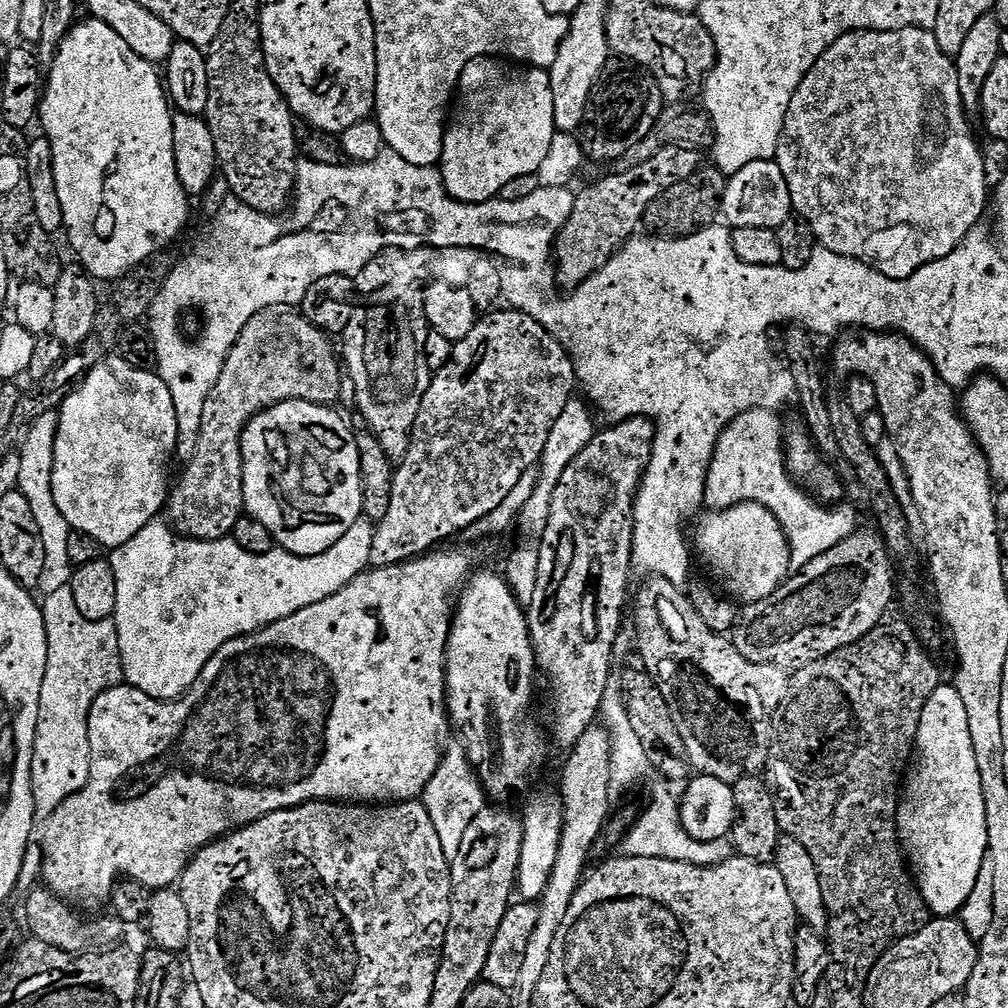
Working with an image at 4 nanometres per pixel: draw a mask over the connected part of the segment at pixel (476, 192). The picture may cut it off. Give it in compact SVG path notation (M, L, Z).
M481 58L470 62L462 70L460 82L458 85L458 104L460 100L460 113L447 125L444 133L444 145L442 146L442 154L440 155L440 163L438 165L441 178L444 180L444 188L450 196L455 200L460 200L462 203L476 204L486 203L488 200L497 199L501 195L500 192L507 184L512 184L515 180L520 180L523 176L535 177L545 161L546 154L550 151L552 139L558 133L556 123L554 122L554 98L552 97L552 78L545 69L525 67L525 72L519 72L511 63L501 62L496 58Z

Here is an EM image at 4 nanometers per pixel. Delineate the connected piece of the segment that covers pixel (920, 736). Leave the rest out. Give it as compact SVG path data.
M941 686L934 690L934 694L930 694L922 710L914 752L914 767L903 781L900 806L896 810L896 831L900 833L900 847L914 873L916 886L929 913L936 918L952 918L970 898L979 872L988 860L982 774L978 770L978 758L974 758L974 742L970 738L970 722L966 722L966 706L955 687Z

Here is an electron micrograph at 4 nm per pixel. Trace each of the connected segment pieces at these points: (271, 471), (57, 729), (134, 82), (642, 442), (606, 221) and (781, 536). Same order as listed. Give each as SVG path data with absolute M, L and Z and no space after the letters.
M284 400L280 404L275 404L273 408L268 408L265 412L259 412L244 427L242 434L240 449L244 463L244 507L247 515L249 517L252 515L280 543L277 545L283 551L293 552L295 556L317 556L330 550L330 546L334 546L334 542L338 542L338 538L342 538L342 534L346 534L346 530L350 530L350 526L354 526L354 522L358 522L364 516L363 486L360 481L362 463L360 444L356 441L355 434L348 429L347 422L342 417L335 416L332 411L331 407L317 406L305 400Z
M71 587L56 588L45 600L42 600L42 611L44 613L44 625L46 626L46 638L48 639L48 661L46 662L46 678L42 678L42 698L38 706L38 730L34 738L34 758L32 759L32 793L34 794L34 806L36 815L40 818L47 818L52 812L62 806L68 798L78 794L87 785L91 778L90 762L92 761L92 751L90 750L90 738L88 737L88 715L98 698L107 688L115 688L117 684L124 680L124 667L120 664L120 651L118 650L118 634L115 623L111 619L90 621L86 619L78 610L78 605L74 602L74 594Z
M99 22L92 24L77 23L70 33L59 44L56 56L46 72L46 83L42 89L42 99L38 107L38 124L44 127L48 135L48 144L52 147L52 184L56 187L56 200L64 211L64 228L68 231L68 240L81 260L83 271L87 275L100 280L116 282L127 276L133 268L144 264L155 252L171 249L175 240L184 232L188 224L188 203L190 197L180 185L174 162L174 134L172 133L173 109L166 95L165 85L155 67L147 60L136 57L132 51L110 30L110 26Z
M635 416L629 420L622 420L613 423L612 428L605 432L597 431L592 441L584 450L567 466L562 478L558 481L557 489L554 492L554 502L550 502L550 522L546 526L542 539L539 541L540 557L534 565L536 572L536 585L532 588L532 601L526 604L526 615L528 617L528 636L532 640L532 650L535 663L548 675L552 683L552 736L556 744L564 750L571 750L579 742L579 739L586 734L589 727L597 723L603 706L603 695L606 693L607 682L613 679L612 660L614 661L615 640L618 638L624 623L624 603L629 603L628 579L632 576L634 565L632 562L632 511L636 505L636 491L640 488L640 481L644 470L652 457L652 447L656 437L656 425L646 416Z
M695 148L658 150L654 158L577 191L570 218L564 220L562 230L556 235L554 271L557 281L571 290L602 270L609 258L637 235L648 207L665 192L671 192L678 182L691 180L701 171L700 155Z
M756 502L735 504L733 508L712 510L707 514L709 516L699 517L694 552L700 555L709 574L729 592L724 591L729 597L737 596L741 605L770 598L788 579L792 568L788 536L775 514Z

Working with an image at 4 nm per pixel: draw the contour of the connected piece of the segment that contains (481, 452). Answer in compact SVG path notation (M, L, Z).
M492 310L477 319L466 338L455 341L446 366L435 369L412 427L409 452L395 465L386 516L375 525L370 565L385 568L431 553L443 540L459 537L478 518L498 510L522 474L539 465L547 438L577 387L576 367L560 342L524 312Z

